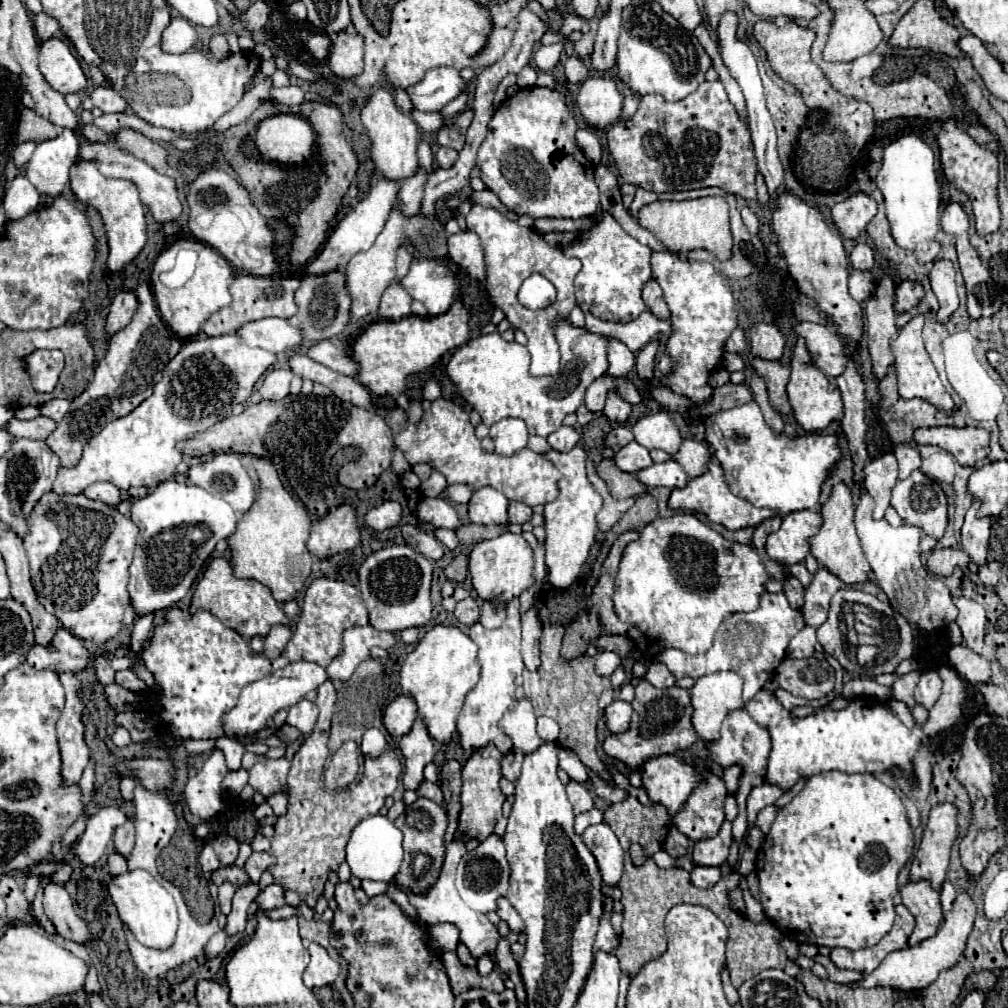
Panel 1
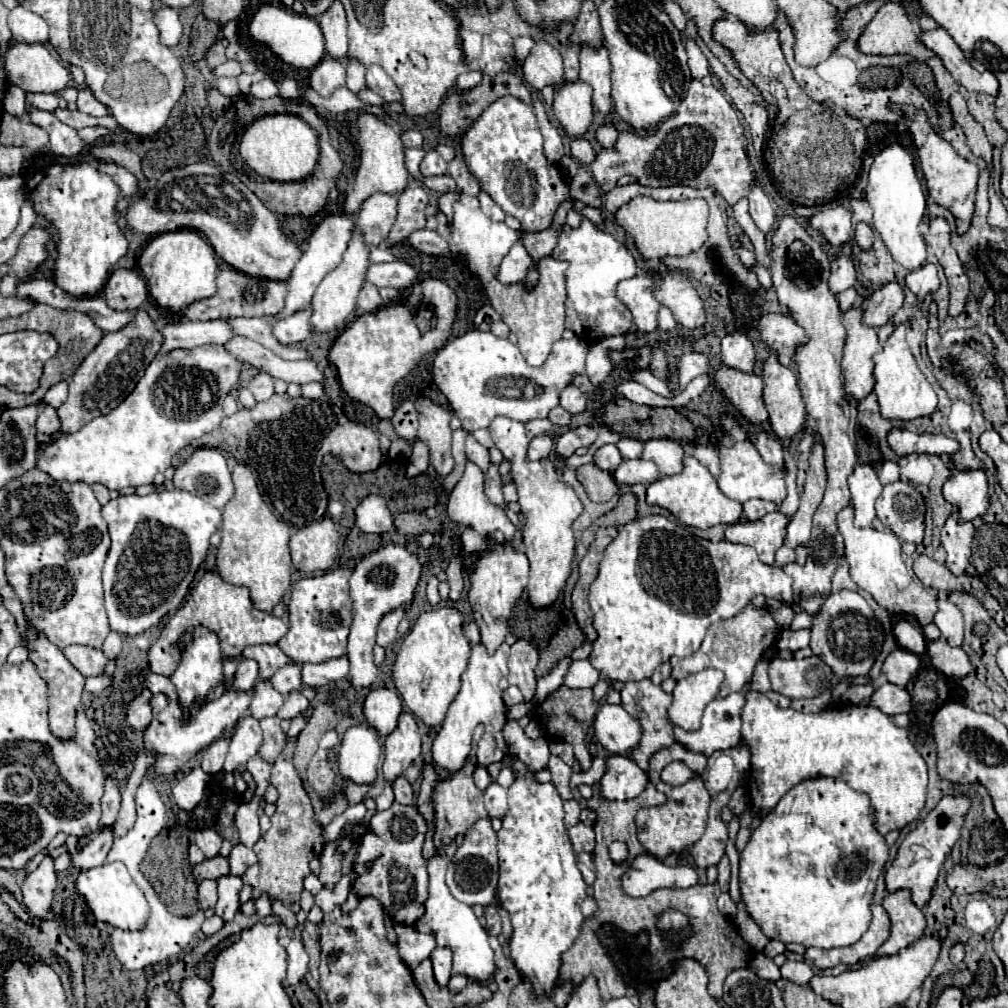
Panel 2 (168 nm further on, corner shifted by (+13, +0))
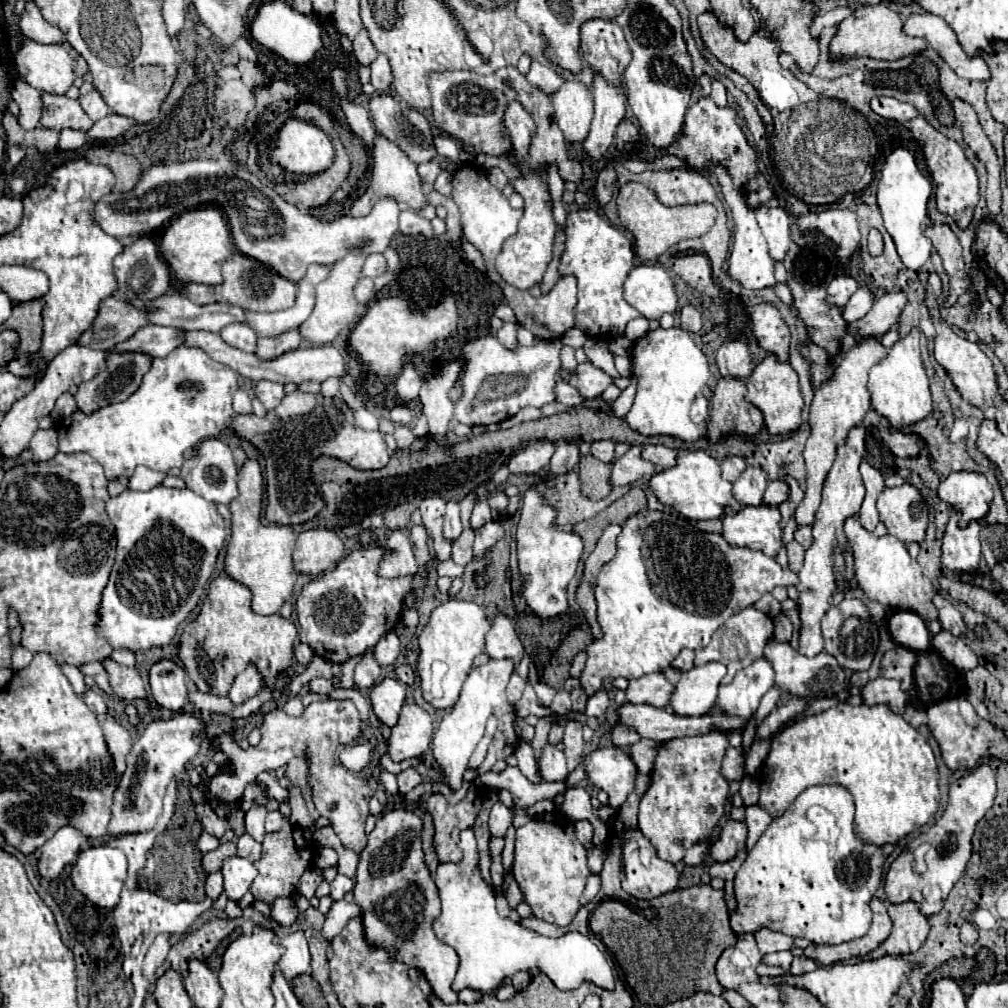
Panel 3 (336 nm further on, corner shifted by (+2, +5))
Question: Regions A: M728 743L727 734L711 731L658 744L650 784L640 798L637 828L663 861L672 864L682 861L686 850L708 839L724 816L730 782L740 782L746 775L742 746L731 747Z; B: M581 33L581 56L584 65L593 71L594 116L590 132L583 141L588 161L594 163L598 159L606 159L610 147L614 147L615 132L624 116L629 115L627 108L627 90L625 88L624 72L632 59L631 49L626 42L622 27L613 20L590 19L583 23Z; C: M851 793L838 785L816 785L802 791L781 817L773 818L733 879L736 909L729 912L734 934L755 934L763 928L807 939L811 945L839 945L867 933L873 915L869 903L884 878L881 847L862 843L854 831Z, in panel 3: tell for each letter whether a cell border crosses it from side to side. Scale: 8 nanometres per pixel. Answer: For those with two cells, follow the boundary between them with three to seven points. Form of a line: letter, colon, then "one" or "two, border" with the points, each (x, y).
A: two, border (729, 746), (724, 753), (720, 768), (720, 773), (729, 782)
B: two, border (593, 74), (597, 72), (611, 85), (624, 86)
C: one

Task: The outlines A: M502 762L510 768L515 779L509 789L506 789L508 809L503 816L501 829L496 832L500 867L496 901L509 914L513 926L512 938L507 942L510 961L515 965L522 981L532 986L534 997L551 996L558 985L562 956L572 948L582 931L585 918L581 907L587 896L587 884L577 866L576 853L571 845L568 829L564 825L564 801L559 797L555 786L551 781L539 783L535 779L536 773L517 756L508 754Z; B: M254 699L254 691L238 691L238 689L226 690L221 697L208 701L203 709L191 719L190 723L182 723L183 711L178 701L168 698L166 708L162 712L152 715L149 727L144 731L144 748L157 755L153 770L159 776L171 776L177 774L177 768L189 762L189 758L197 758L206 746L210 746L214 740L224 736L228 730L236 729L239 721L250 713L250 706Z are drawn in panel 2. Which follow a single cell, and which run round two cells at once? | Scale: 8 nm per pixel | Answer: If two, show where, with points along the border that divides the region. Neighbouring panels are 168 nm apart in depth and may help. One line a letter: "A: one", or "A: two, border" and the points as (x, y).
A: one
B: one

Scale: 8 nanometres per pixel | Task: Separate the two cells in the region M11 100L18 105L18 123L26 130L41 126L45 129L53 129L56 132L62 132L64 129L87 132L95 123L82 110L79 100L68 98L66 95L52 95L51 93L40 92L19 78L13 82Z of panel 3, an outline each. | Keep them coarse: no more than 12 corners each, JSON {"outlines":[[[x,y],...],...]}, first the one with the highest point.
{"outlines":[[[17,78],[11,100],[18,123],[35,129],[42,113],[42,92]],[[42,92],[38,126],[87,132],[79,100]]]}

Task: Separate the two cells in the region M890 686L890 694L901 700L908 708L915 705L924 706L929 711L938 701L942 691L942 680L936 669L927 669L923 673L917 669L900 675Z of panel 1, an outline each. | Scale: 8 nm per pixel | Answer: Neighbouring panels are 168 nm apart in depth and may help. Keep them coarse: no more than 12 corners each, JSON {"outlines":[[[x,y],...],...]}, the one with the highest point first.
{"outlines":[[[921,671],[900,675],[890,694],[908,708],[915,706],[914,690]],[[936,669],[925,670],[914,690],[915,705],[930,711],[940,697]]]}

